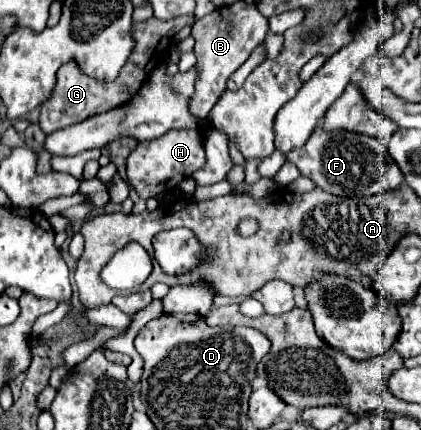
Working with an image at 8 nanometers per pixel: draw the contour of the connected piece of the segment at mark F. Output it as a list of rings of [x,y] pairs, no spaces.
[[[316,128],[300,150],[288,154],[288,160],[296,164],[304,176],[312,178],[318,188],[336,196],[374,196],[396,190],[404,182],[404,174],[388,154],[384,142],[362,134],[348,134],[344,130],[328,134],[322,128]]]

